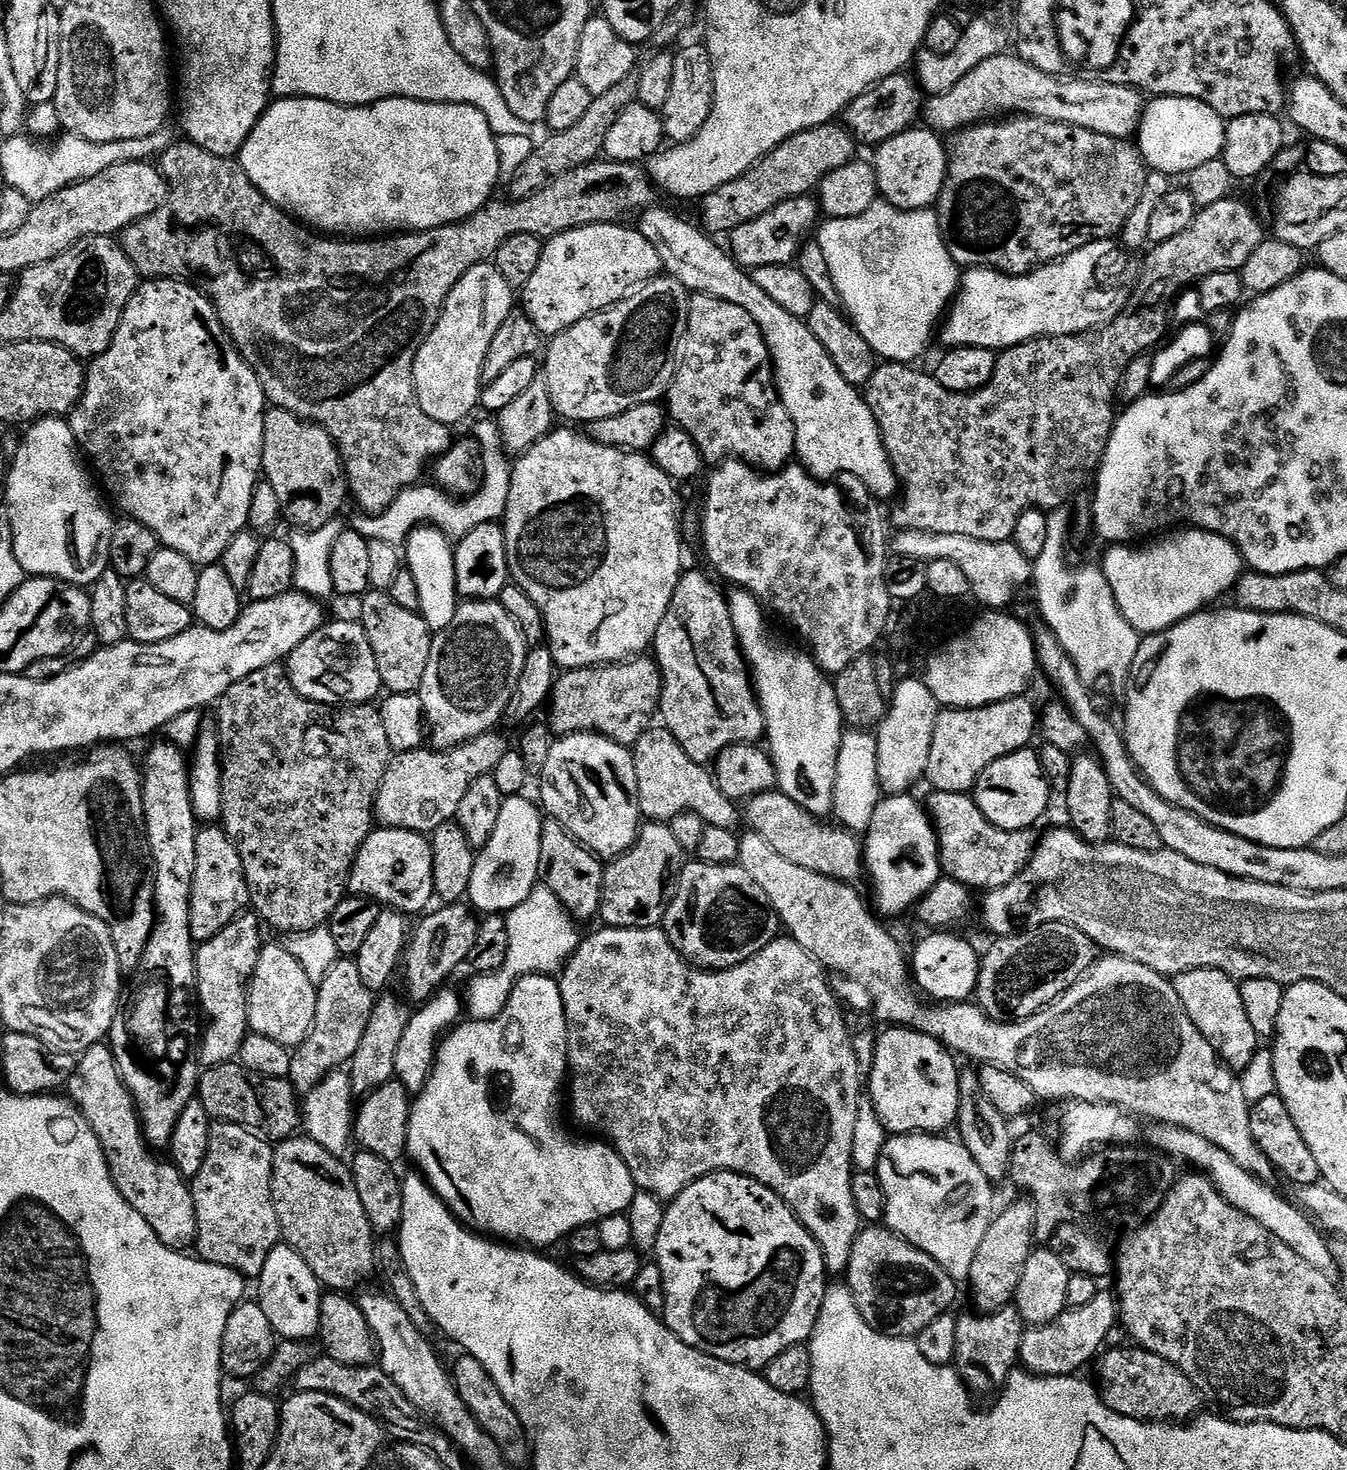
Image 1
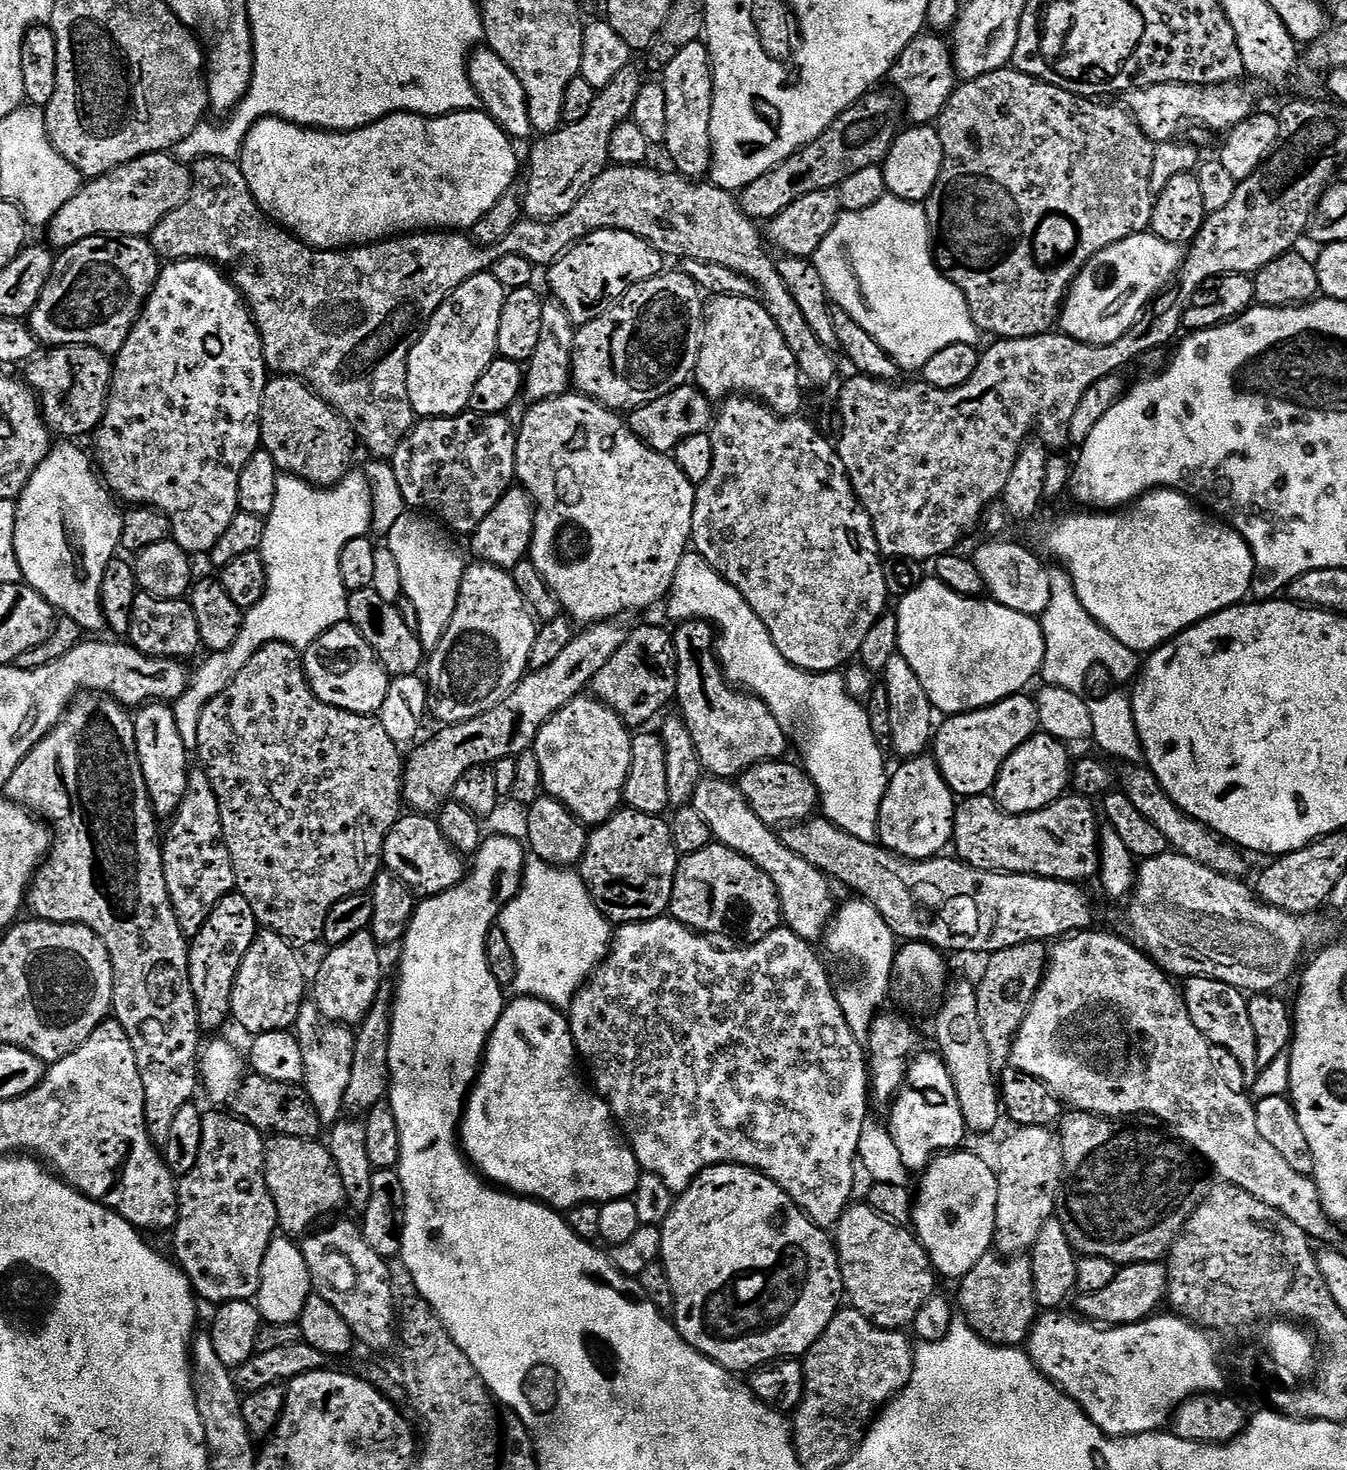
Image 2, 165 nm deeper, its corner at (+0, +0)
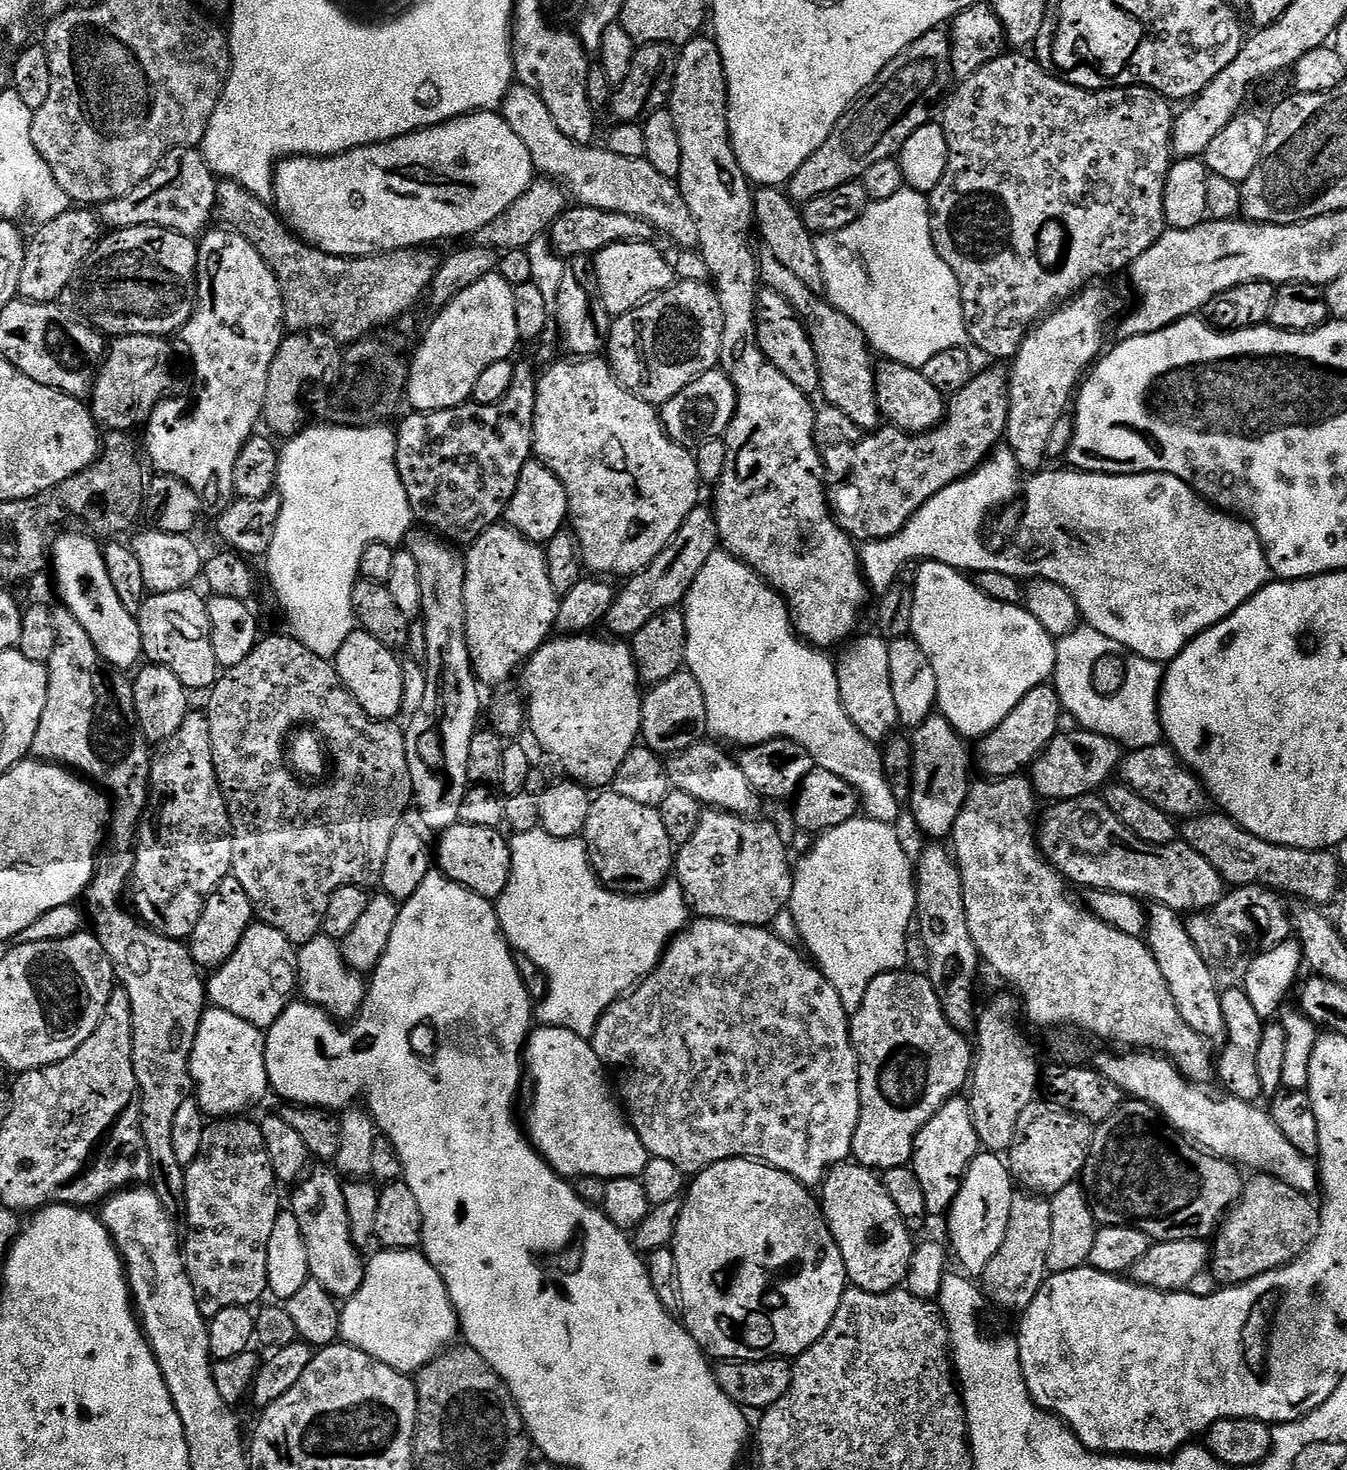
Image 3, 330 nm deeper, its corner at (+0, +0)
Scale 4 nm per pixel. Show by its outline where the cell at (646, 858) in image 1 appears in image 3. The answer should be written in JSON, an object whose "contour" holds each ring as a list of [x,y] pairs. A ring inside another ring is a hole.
{"contour":[[[604,790],[599,793],[600,796],[591,801],[588,813],[586,814],[586,822],[582,833],[582,843],[586,849],[588,858],[588,866],[591,875],[597,876],[599,883],[603,885],[607,891],[615,892],[622,896],[649,896],[652,892],[657,892],[659,888],[665,887],[666,881],[669,879],[670,873],[674,868],[674,856],[670,851],[670,845],[663,835],[648,836],[652,832],[652,824],[654,828],[654,820],[652,820],[647,811],[637,807],[636,804],[630,803],[628,800],[617,795],[611,790]]]}

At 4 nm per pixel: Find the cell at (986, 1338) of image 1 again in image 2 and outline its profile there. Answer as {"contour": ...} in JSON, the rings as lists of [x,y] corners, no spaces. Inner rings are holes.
{"contour":[[[988,1251],[985,1256],[978,1258],[974,1270],[970,1270],[966,1275],[961,1276],[958,1281],[960,1287],[960,1304],[958,1300],[958,1308],[962,1311],[963,1319],[967,1320],[985,1340],[989,1340],[992,1344],[1003,1344],[1005,1346],[1020,1346],[1028,1339],[1028,1333],[1032,1331],[1032,1325],[1035,1324],[1038,1315],[1038,1305],[1036,1303],[1036,1291],[1034,1290],[1034,1274],[1032,1273],[1032,1262],[1027,1255],[1024,1254],[997,1254],[995,1251]]]}

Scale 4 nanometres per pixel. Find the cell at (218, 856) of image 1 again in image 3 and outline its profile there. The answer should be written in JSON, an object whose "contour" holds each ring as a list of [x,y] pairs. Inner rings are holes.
{"contour":[[[189,711],[180,729],[157,752],[148,783],[148,808],[156,811],[152,816],[156,829],[152,832],[148,822],[138,829],[130,896],[132,892],[132,904],[149,933],[184,942],[197,925],[207,900],[229,879],[232,870],[232,842],[226,831],[229,822],[216,783],[205,713]]]}

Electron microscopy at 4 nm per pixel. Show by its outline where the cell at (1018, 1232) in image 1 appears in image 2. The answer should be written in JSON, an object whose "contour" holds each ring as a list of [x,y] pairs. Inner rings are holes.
{"contour":[[[1019,1126],[1000,1144],[994,1159],[998,1182],[996,1239],[994,1248],[1000,1254],[1022,1254],[1042,1234],[1042,1226],[1056,1216],[1056,1201],[1064,1178],[1064,1151],[1059,1135],[1051,1127]]]}

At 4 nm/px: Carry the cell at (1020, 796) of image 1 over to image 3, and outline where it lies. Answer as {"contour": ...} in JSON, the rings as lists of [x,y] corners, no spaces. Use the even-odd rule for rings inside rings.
{"contour":[[[1076,730],[1073,736],[1064,735],[1057,735],[1055,740],[1051,740],[1044,753],[1037,756],[1030,765],[1032,790],[1041,801],[1077,800],[1093,795],[1111,781],[1108,779],[1111,776],[1113,778],[1122,759],[1121,747],[1115,741],[1107,740],[1105,736],[1083,730]]]}

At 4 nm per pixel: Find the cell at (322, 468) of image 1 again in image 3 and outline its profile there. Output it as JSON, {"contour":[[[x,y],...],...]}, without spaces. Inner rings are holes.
{"contour":[[[288,334],[281,339],[280,349],[274,354],[274,362],[270,362],[270,370],[264,387],[264,398],[260,409],[260,420],[273,432],[271,435],[291,438],[301,431],[305,423],[300,413],[299,396],[304,387],[320,380],[328,372],[328,356],[311,340],[308,334]]]}

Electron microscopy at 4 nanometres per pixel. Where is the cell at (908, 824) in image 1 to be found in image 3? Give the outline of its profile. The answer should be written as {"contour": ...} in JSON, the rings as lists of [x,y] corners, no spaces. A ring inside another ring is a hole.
{"contour":[[[933,714],[929,716],[928,721],[919,728],[915,729],[911,733],[913,743],[910,744],[911,749],[911,766],[912,766],[912,792],[909,794],[909,798],[907,801],[907,807],[912,807],[912,820],[914,823],[917,824],[918,827],[921,828],[922,831],[925,832],[926,835],[929,836],[929,841],[932,842],[940,842],[943,841],[945,838],[951,837],[952,834],[952,827],[954,826],[954,822],[958,822],[958,814],[961,810],[964,809],[964,801],[968,798],[968,793],[970,791],[970,783],[968,784],[968,760],[970,764],[970,752],[967,752],[964,749],[965,741],[962,739],[957,732],[950,727],[944,720],[944,717],[939,714]]]}

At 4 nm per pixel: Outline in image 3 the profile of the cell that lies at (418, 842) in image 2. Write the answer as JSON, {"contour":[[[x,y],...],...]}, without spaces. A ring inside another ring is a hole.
{"contour":[[[455,823],[443,829],[440,845],[434,848],[434,860],[440,863],[439,871],[445,880],[465,888],[473,897],[484,902],[494,902],[506,890],[510,874],[510,848],[502,837],[490,828],[467,828]]]}

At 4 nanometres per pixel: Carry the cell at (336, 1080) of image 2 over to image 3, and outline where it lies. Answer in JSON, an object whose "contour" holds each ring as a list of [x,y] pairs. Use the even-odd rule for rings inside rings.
{"contour":[[[323,934],[314,937],[309,944],[299,945],[294,963],[298,992],[299,995],[304,995],[301,996],[303,1003],[312,1004],[316,1009],[323,1010],[329,1017],[340,1022],[355,1017],[364,1005],[365,979],[349,968],[337,941],[330,940]]]}

